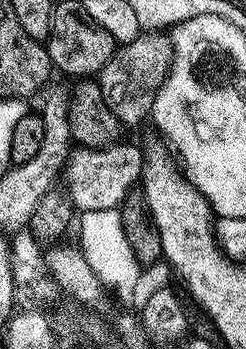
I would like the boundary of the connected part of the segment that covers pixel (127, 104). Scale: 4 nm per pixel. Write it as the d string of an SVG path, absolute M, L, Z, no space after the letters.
M160 30L142 32L138 38L118 45L111 60L101 70L99 81L107 108L115 112L122 127L137 126L153 112L155 96L161 90L173 63L173 40Z

